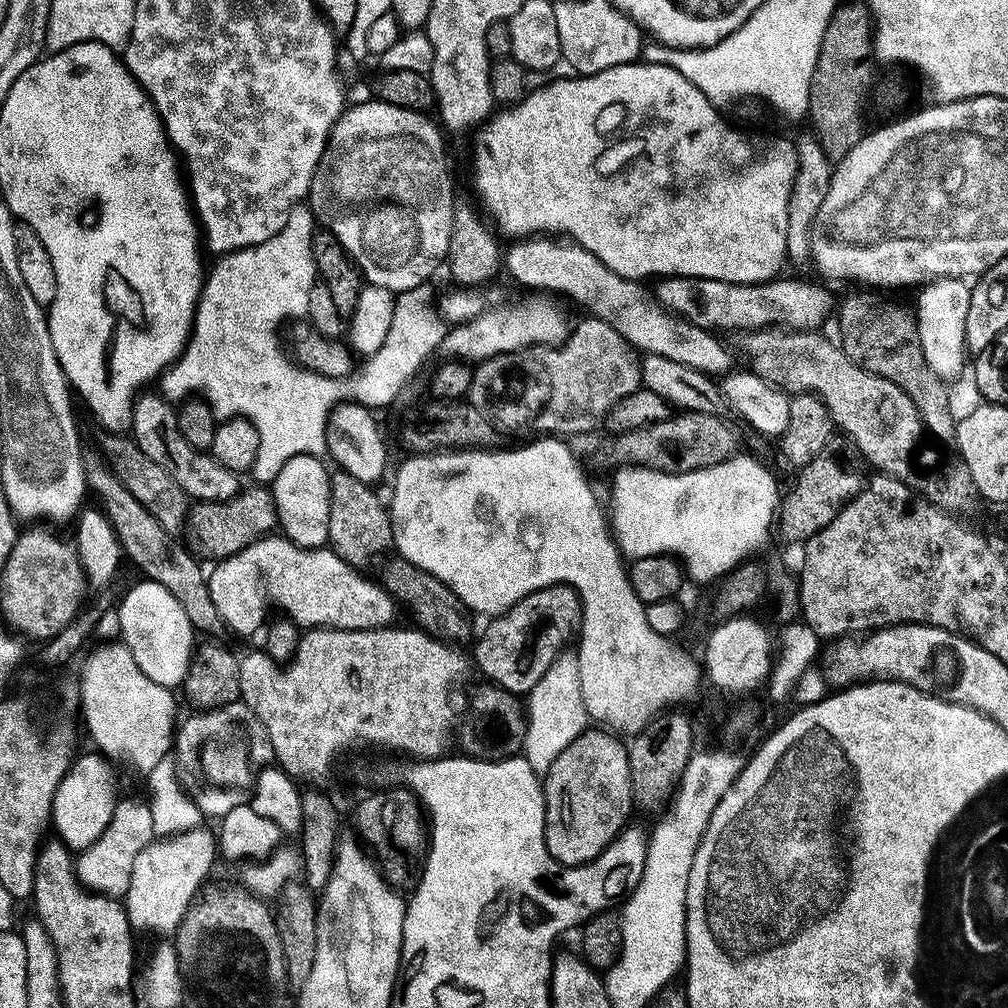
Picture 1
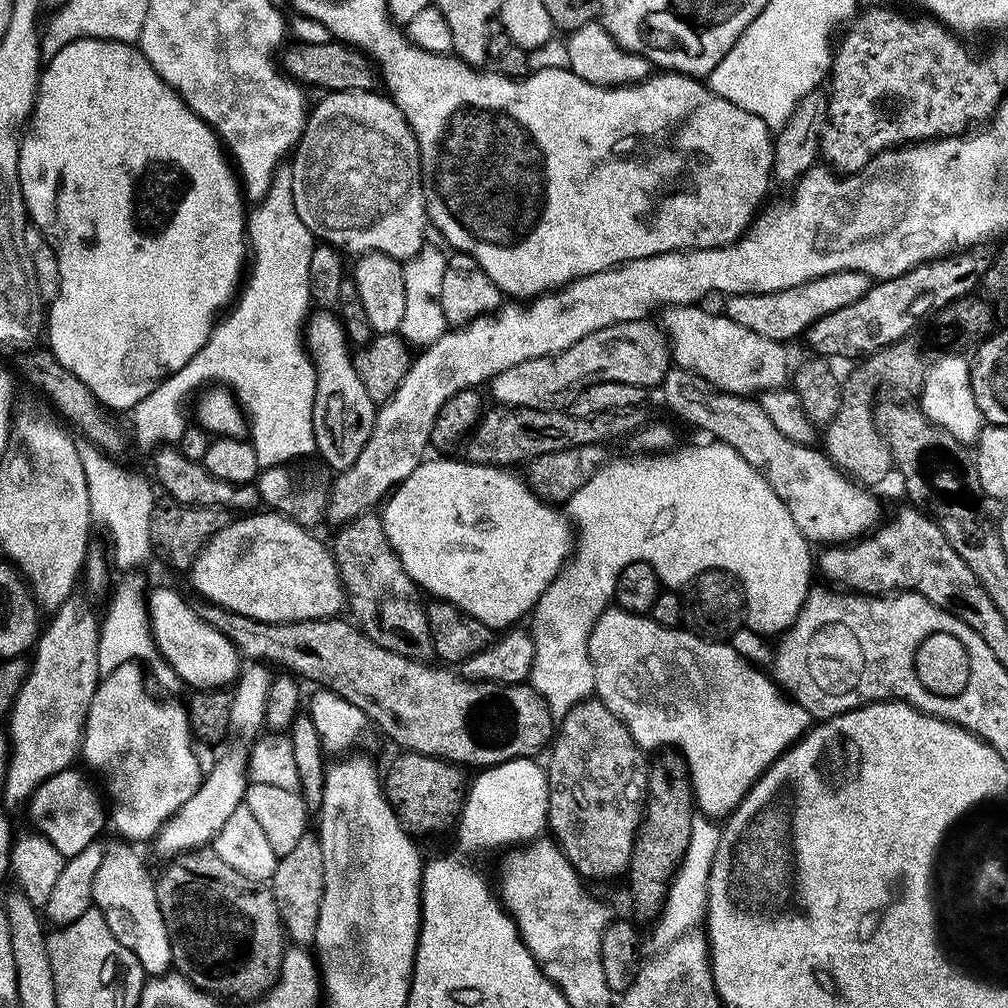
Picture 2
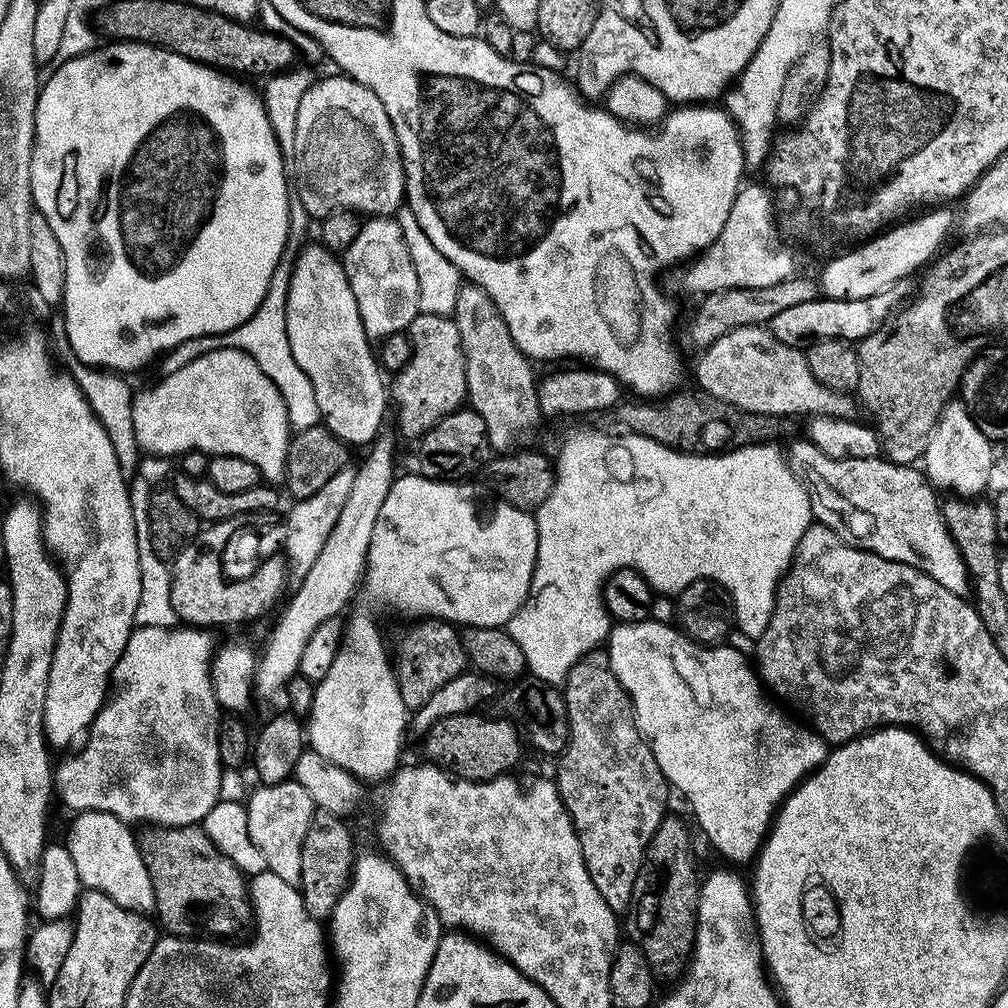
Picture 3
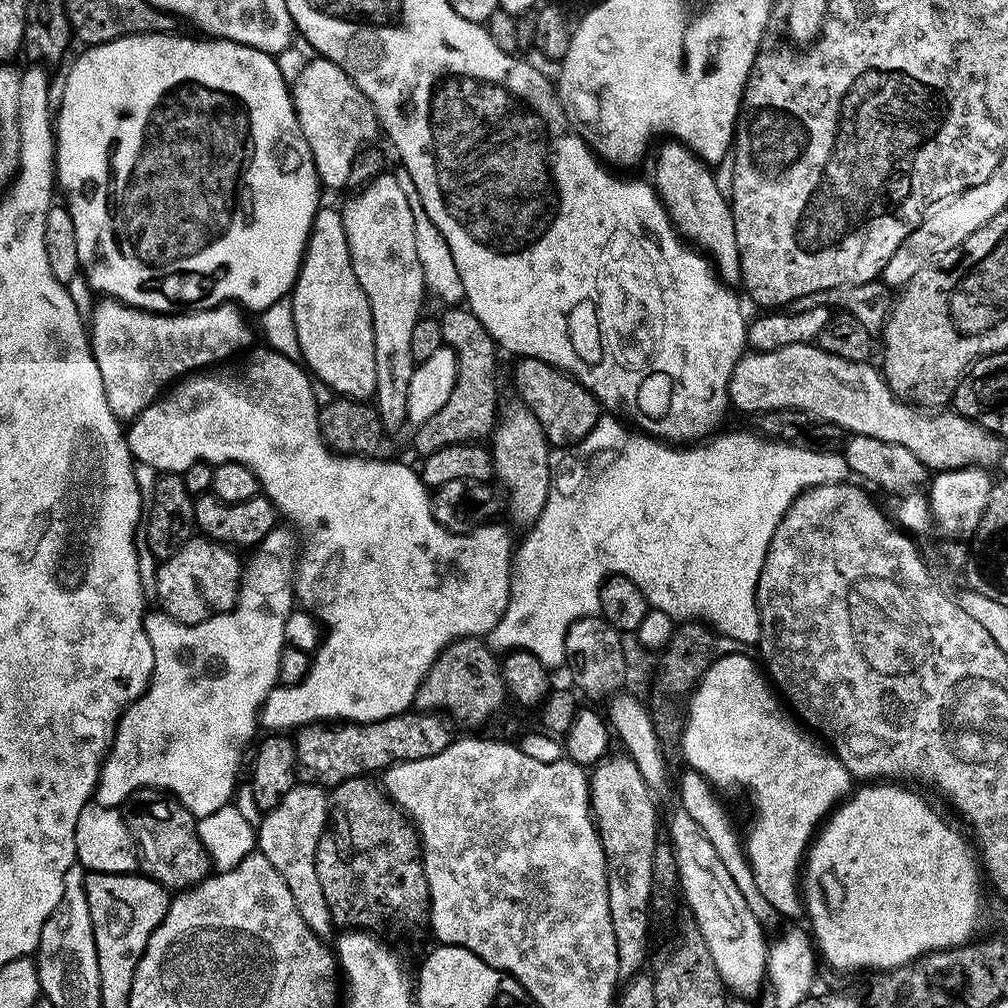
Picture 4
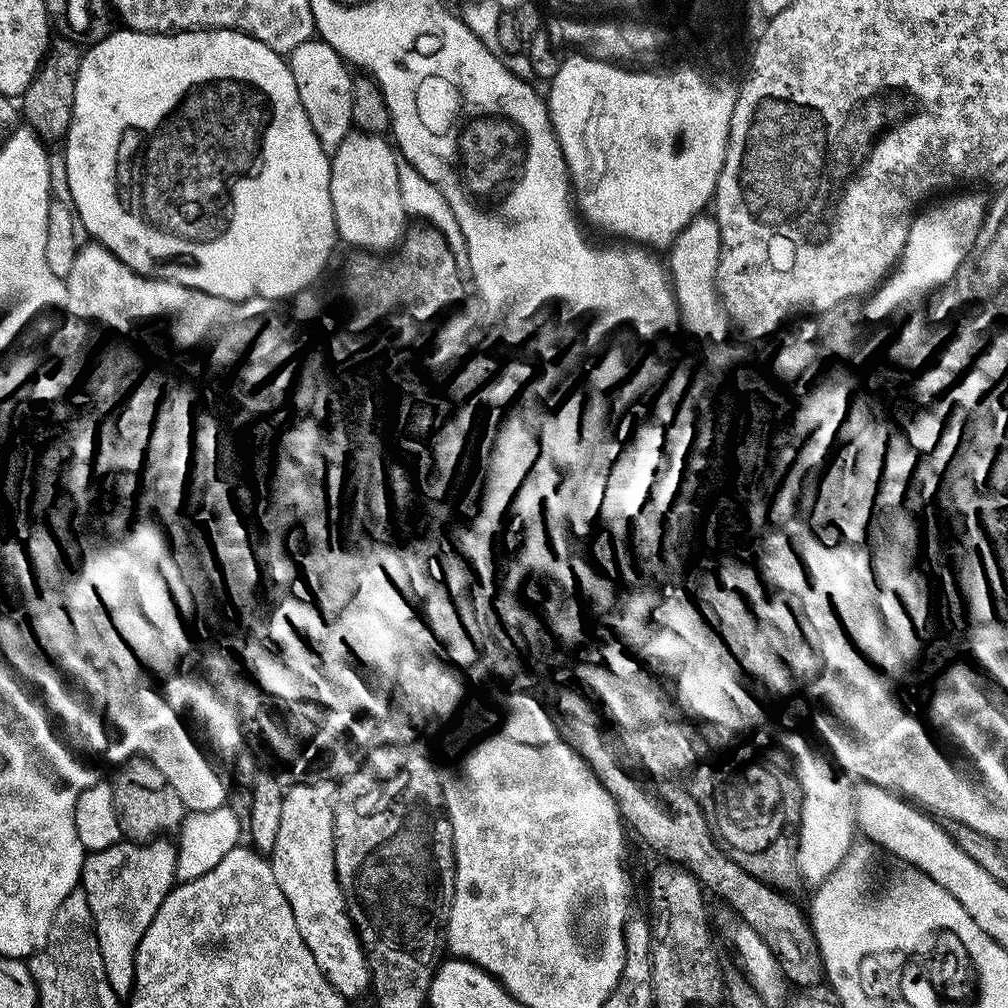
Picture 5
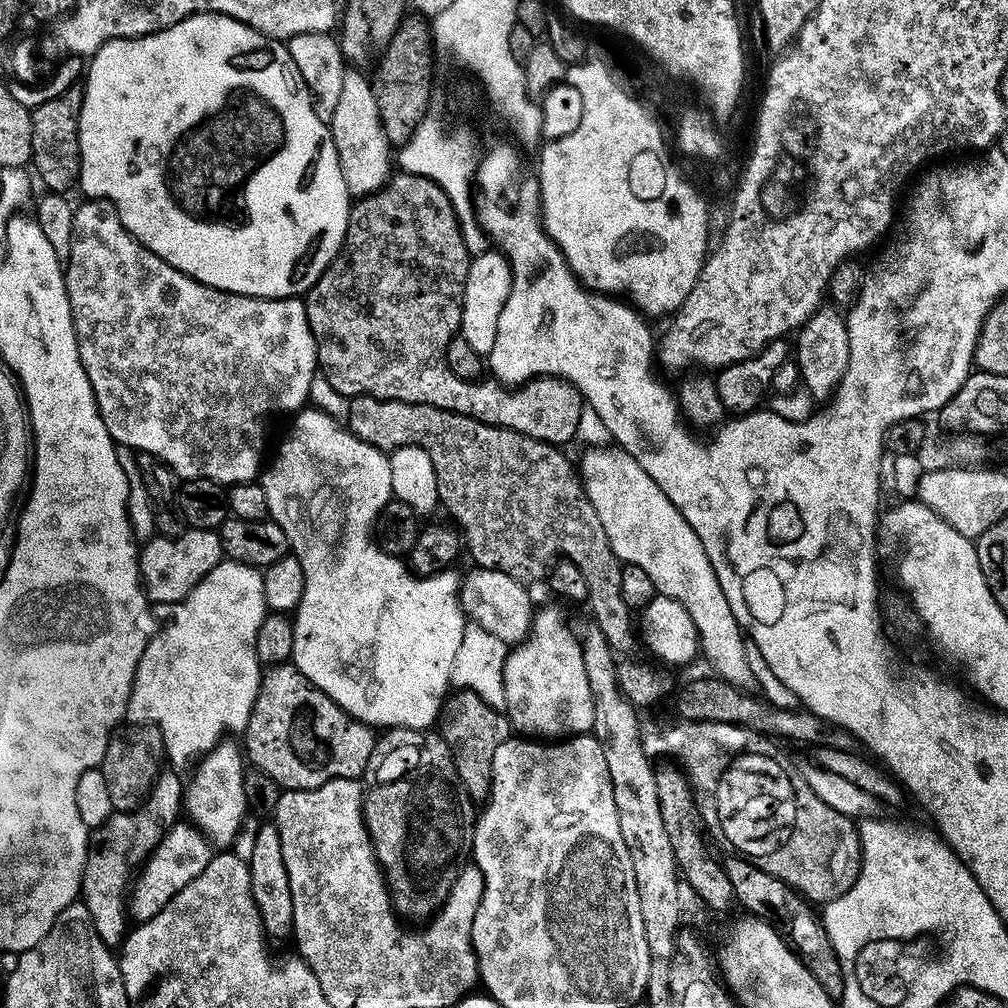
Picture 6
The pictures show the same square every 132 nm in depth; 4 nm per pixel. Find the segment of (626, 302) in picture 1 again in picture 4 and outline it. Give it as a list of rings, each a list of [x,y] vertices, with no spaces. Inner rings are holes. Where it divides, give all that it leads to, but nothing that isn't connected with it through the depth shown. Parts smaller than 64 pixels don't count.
[[[815,343],[787,345],[772,352],[749,351],[740,357],[734,366],[732,377],[728,383],[728,398],[733,409],[741,408],[744,412],[763,414],[776,408],[797,408],[818,420],[828,420],[836,424],[845,433],[858,436],[878,438],[882,442],[894,442],[898,446],[906,446],[910,454],[914,454],[924,463],[925,469],[943,470],[964,468],[977,465],[983,469],[991,469],[999,465],[1001,456],[1006,452],[1000,437],[987,432],[972,420],[957,416],[955,411],[940,410],[935,414],[925,414],[911,404],[905,404],[888,389],[883,375],[871,368],[871,363],[843,360],[823,352]]]

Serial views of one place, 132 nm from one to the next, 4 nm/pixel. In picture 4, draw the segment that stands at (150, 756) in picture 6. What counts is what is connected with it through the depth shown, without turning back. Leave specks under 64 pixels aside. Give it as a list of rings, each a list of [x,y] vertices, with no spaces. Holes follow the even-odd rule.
[[[139,788],[122,805],[132,843],[142,857],[143,875],[169,890],[200,884],[210,874],[210,861],[196,829],[197,817],[182,802],[158,788]]]

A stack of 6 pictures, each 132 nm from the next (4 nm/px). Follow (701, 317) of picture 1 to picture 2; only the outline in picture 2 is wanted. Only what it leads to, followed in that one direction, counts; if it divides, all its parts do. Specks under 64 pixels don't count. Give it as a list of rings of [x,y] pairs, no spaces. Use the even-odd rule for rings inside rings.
[[[835,272],[822,278],[814,278],[810,282],[802,282],[798,286],[790,286],[790,290],[729,296],[726,300],[728,305],[722,308],[722,312],[738,326],[746,326],[746,330],[752,330],[762,338],[789,342],[795,336],[803,337],[807,329],[823,316],[858,302],[869,287],[870,278],[864,272]]]

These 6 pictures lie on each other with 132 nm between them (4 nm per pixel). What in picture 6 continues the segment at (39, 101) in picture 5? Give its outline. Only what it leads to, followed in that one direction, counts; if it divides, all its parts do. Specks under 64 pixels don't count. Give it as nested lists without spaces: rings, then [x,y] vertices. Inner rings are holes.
[[[77,82],[70,85],[66,90],[62,90],[62,94],[58,94],[58,98],[50,98],[46,102],[42,102],[37,108],[31,109],[32,113],[32,162],[31,167],[36,168],[35,175],[38,177],[40,175],[40,180],[45,184],[45,189],[48,192],[58,192],[61,194],[71,193],[71,188],[75,189],[77,187],[78,181],[80,179],[80,111],[82,110],[82,102],[84,101],[84,86],[83,83]]]

